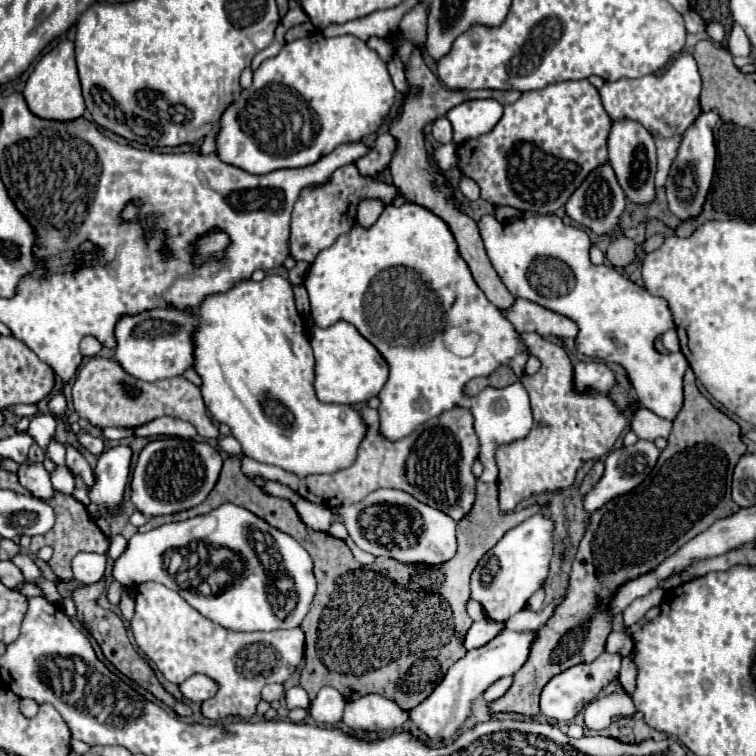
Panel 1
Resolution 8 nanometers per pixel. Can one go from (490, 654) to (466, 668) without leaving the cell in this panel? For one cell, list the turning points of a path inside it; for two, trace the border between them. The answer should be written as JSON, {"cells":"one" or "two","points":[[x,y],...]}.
{"cells":"one","points":[[481,667]]}

